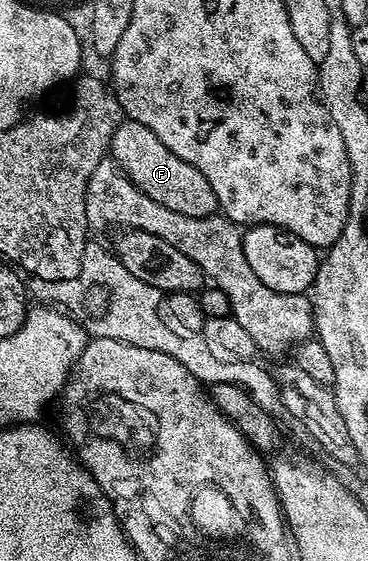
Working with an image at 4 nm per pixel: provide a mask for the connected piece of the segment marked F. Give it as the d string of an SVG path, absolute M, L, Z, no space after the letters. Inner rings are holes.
M130 120L120 122L119 127L113 132L111 137L110 157L115 163L125 171L129 180L145 192L145 196L157 200L157 204L165 204L172 212L181 212L181 216L197 216L204 218L219 210L219 201L210 186L209 180L201 176L193 164L187 164L181 160L174 152L169 152L161 140L157 140L157 135L145 124L137 124Z

